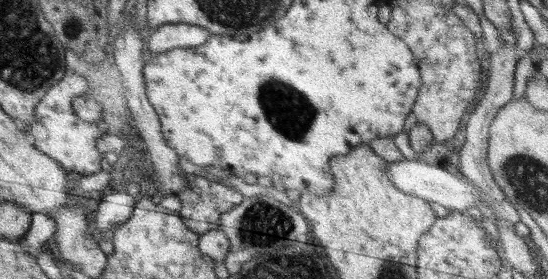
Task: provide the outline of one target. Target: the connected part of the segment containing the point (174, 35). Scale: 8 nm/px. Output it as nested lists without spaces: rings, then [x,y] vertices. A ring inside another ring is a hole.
[[[185,23],[164,24],[158,30],[152,31],[152,34],[148,40],[152,54],[167,52],[174,48],[201,46],[211,35],[206,28]]]

